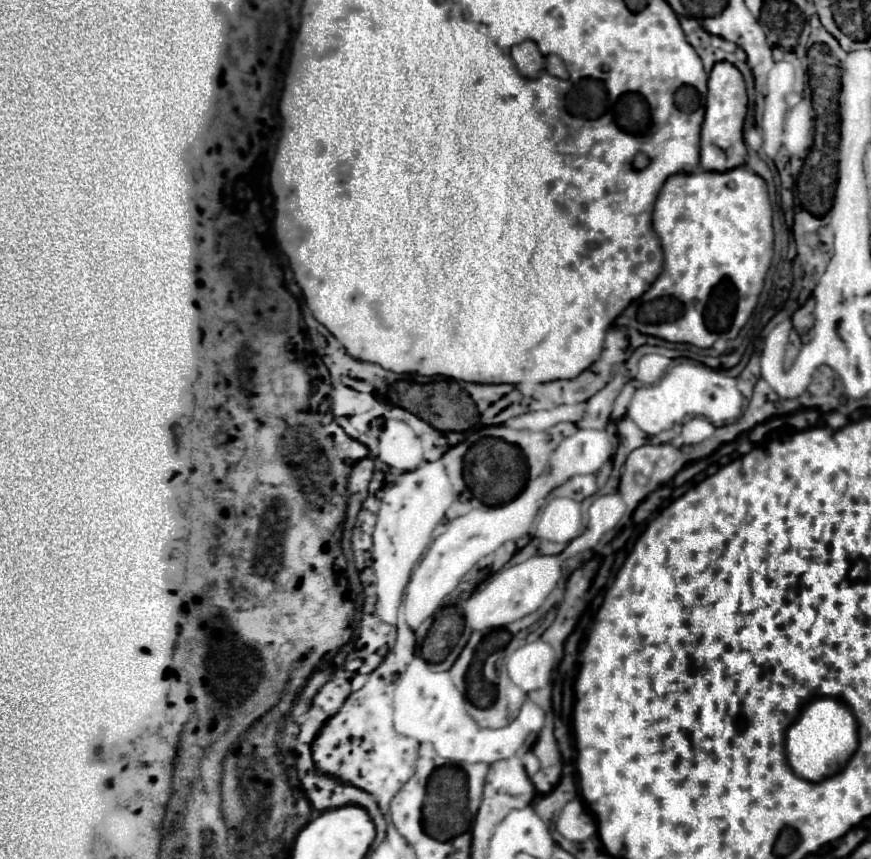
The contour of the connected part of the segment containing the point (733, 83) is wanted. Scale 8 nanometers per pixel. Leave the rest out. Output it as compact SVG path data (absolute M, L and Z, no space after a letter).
M717 62L709 74L707 112L701 128L701 166L705 170L725 172L745 162L745 144L743 144L745 114L747 114L747 94L741 72L731 62Z

